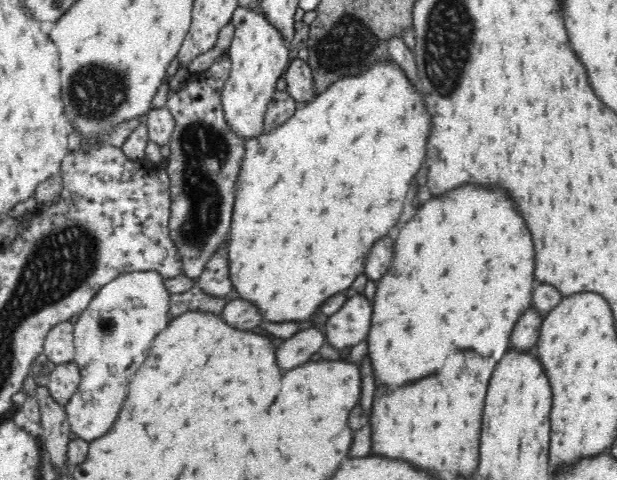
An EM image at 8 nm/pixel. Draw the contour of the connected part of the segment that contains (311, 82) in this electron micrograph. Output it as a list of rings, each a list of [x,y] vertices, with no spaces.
[[[293,59],[285,72],[286,92],[297,104],[307,104],[316,98],[315,80],[308,61]]]

